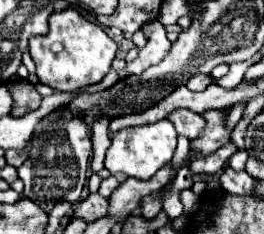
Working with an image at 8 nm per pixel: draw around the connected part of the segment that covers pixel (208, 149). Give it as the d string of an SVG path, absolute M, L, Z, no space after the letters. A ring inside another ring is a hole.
M230 109L204 111L204 117L208 119L208 127L204 129L204 135L200 135L200 139L192 141L190 155L186 159L194 159L198 155L210 155L218 147L230 143L230 129L226 127L228 115L230 115Z

